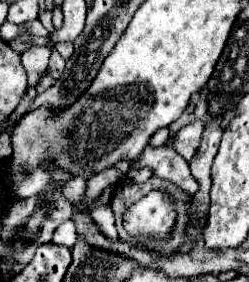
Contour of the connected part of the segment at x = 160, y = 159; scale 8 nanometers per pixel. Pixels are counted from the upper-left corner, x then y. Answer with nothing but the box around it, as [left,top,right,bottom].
[132,145,198,195]

